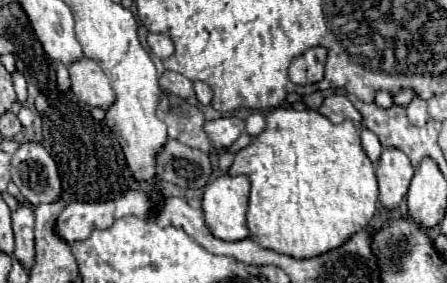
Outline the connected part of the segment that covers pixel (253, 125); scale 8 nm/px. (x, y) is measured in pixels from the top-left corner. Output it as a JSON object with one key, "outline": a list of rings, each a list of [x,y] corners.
{"outline":[[[252,112],[248,118],[246,118],[246,132],[250,136],[256,136],[258,132],[262,132],[262,128],[266,126],[264,122],[264,116],[260,112]]]}

